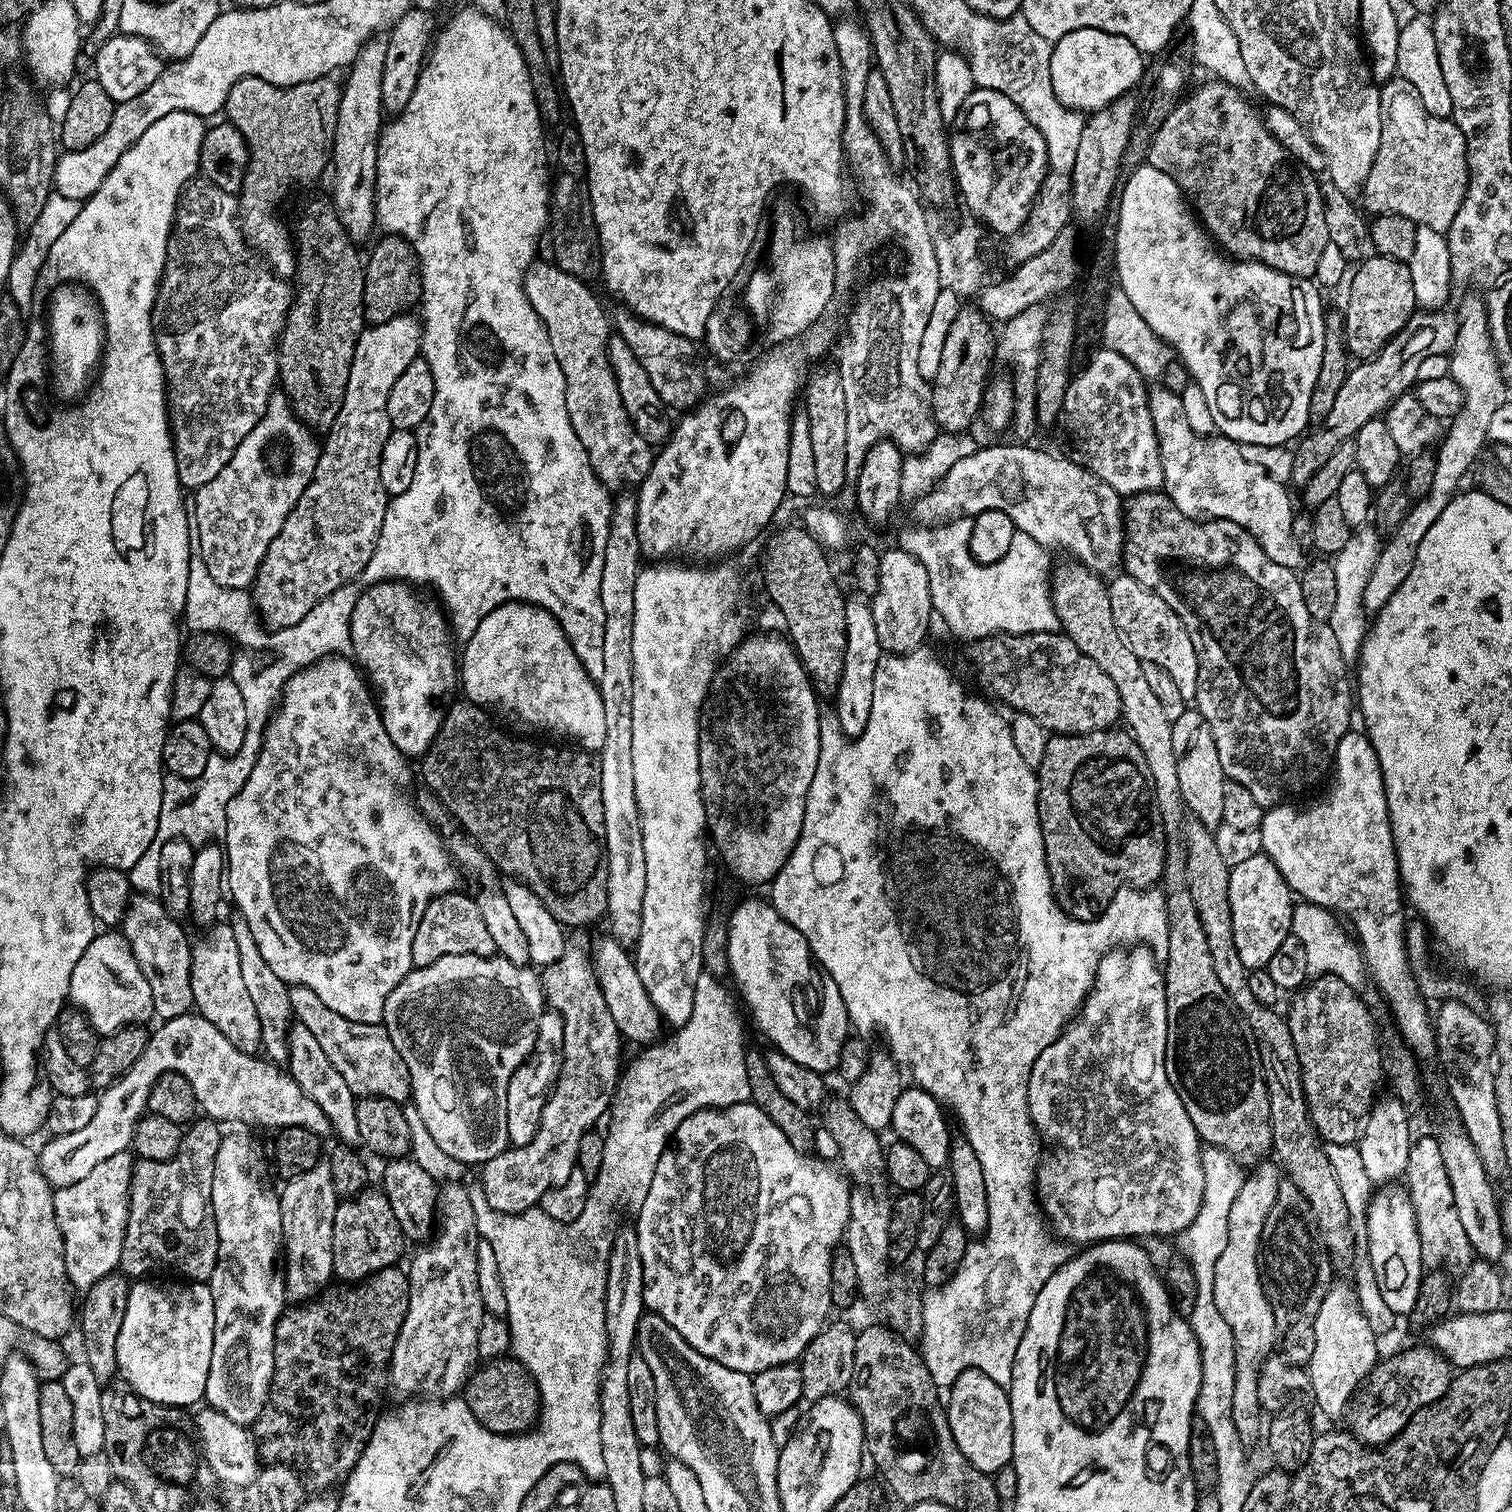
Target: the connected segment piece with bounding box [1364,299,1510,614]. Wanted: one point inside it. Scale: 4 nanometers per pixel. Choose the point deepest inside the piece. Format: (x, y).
(1473, 364)

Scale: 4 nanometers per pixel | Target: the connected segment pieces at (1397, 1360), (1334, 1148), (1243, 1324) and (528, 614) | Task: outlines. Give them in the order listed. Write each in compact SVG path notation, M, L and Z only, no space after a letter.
M1431 1346L1408 1348L1385 1360L1383 1357L1353 1399L1347 1413L1347 1427L1361 1445L1386 1445L1402 1431L1410 1418L1414 1418L1418 1410L1422 1410L1427 1404L1433 1404L1435 1400L1442 1398L1442 1394L1446 1394L1453 1375L1454 1369L1447 1358Z
M1328 1143L1324 1144L1324 1149L1326 1150L1326 1158L1329 1159L1330 1166L1333 1167L1338 1186L1341 1187L1342 1198L1345 1199L1347 1214L1350 1216L1351 1233L1355 1235L1352 1263L1354 1278L1352 1278L1352 1282L1356 1291L1356 1299L1358 1299L1360 1308L1363 1310L1363 1316L1370 1325L1370 1330L1380 1338L1395 1326L1398 1318L1395 1312L1390 1310L1390 1306L1386 1306L1386 1302L1383 1301L1382 1292L1378 1287L1377 1275L1374 1274L1373 1264L1370 1262L1368 1210L1369 1202L1374 1195L1374 1185L1364 1170L1357 1145Z
M1275 1163L1255 1165L1252 1176L1247 1175L1244 1185L1238 1190L1238 1198L1234 1198L1230 1206L1230 1227L1226 1229L1226 1246L1222 1255L1218 1257L1218 1266L1214 1266L1214 1306L1218 1306L1222 1318L1226 1318L1226 1326L1230 1326L1230 1334L1234 1334L1234 1350L1236 1351L1236 1374L1234 1376L1234 1398L1232 1399L1232 1417L1241 1437L1249 1438L1256 1431L1261 1431L1262 1409L1258 1402L1258 1378L1260 1368L1269 1356L1273 1355L1278 1344L1274 1310L1264 1293L1262 1278L1260 1277L1260 1239L1262 1230L1266 1226L1266 1218L1270 1214L1270 1206L1274 1206L1274 1198L1278 1195L1278 1186L1282 1179L1282 1172Z
M513 602L503 604L482 622L478 630L467 637L464 656L458 660L458 680L464 684L463 695L493 717L507 717L507 720L529 727L535 734L545 732L548 736L557 736L557 741L567 742L580 750L599 750L605 741L605 713L597 681L586 674L580 665L578 654L574 654L572 643L566 638L559 620L545 608L537 604Z

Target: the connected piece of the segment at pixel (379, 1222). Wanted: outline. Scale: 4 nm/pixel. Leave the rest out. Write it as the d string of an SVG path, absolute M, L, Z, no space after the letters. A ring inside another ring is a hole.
M365 1190L341 1199L334 1210L334 1266L335 1279L340 1282L359 1282L373 1276L378 1270L391 1268L404 1252L406 1237L401 1232L390 1210L390 1202L383 1191Z

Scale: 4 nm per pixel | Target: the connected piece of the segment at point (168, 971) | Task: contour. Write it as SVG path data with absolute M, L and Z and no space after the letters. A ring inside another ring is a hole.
M133 895L124 911L122 931L132 947L134 958L150 982L150 998L154 998L154 1013L161 1021L189 1015L193 1011L190 970L192 944L177 917L170 915L156 896Z

